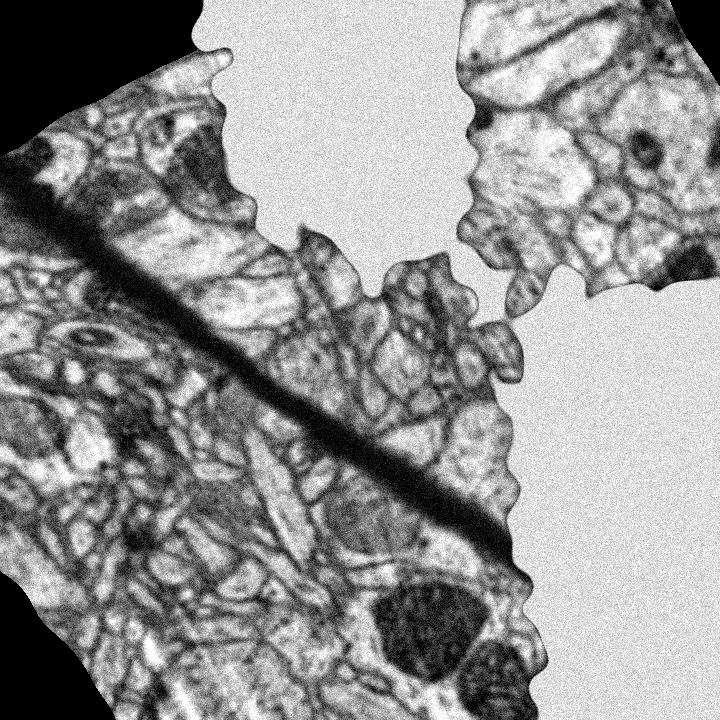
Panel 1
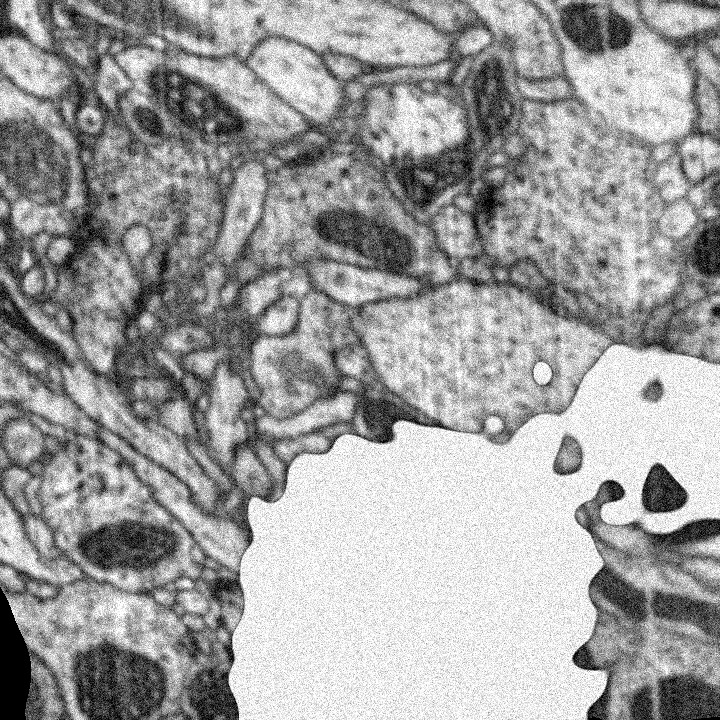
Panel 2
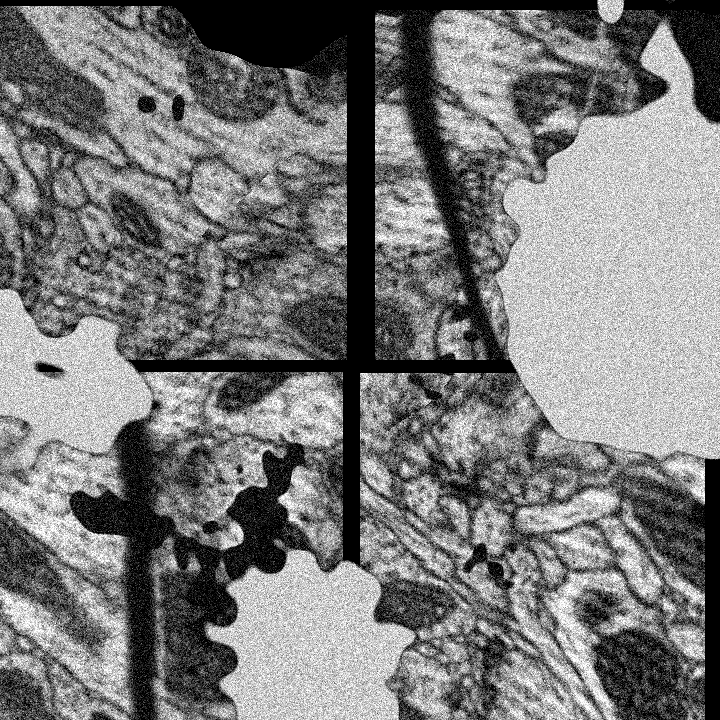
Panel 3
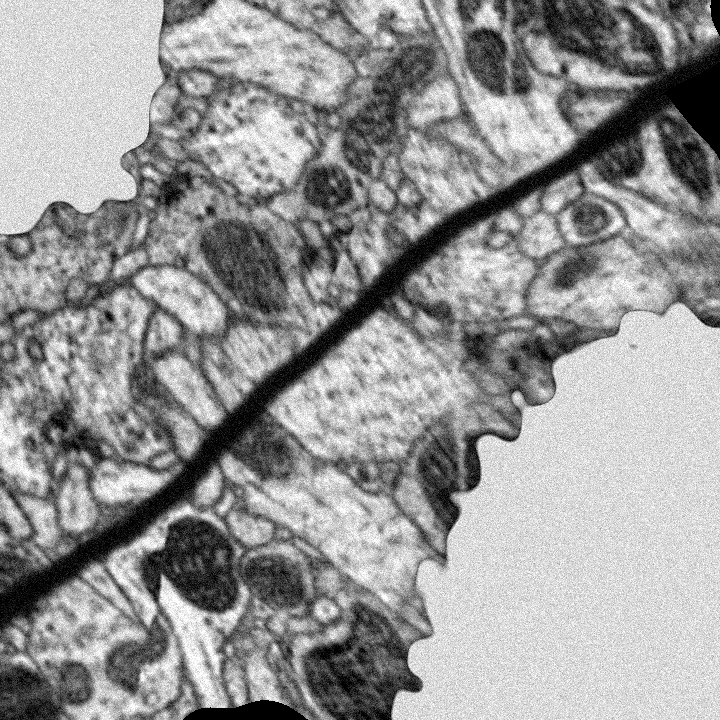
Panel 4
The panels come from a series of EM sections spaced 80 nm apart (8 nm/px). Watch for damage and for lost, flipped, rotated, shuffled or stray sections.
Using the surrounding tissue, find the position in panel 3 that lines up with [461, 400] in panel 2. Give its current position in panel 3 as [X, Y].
[43, 498]

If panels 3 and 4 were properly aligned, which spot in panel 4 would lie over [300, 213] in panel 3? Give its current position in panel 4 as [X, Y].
[207, 137]

